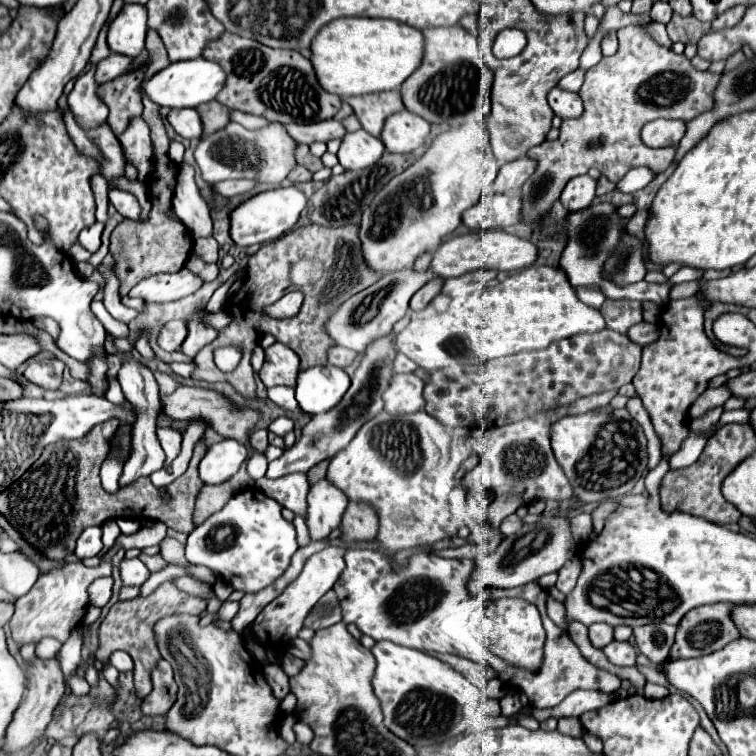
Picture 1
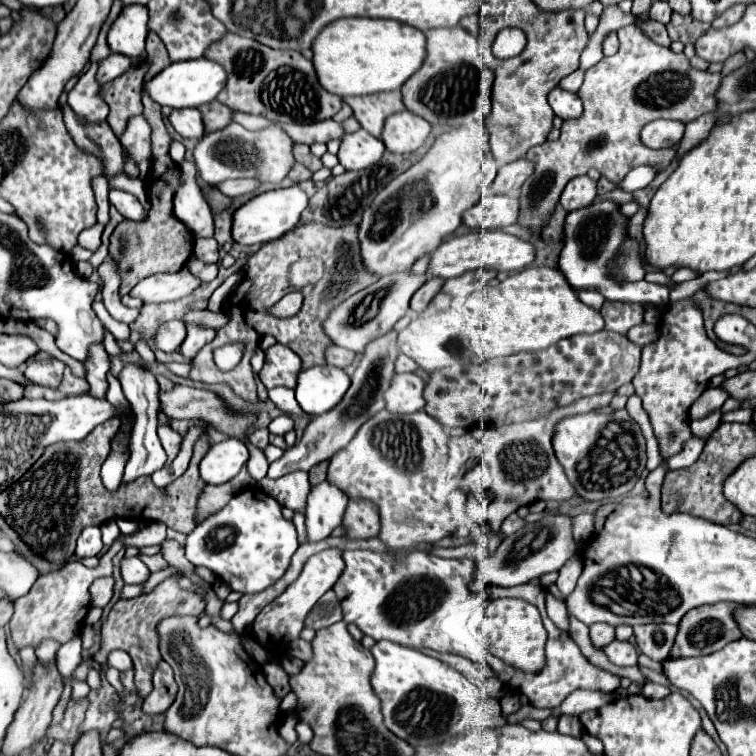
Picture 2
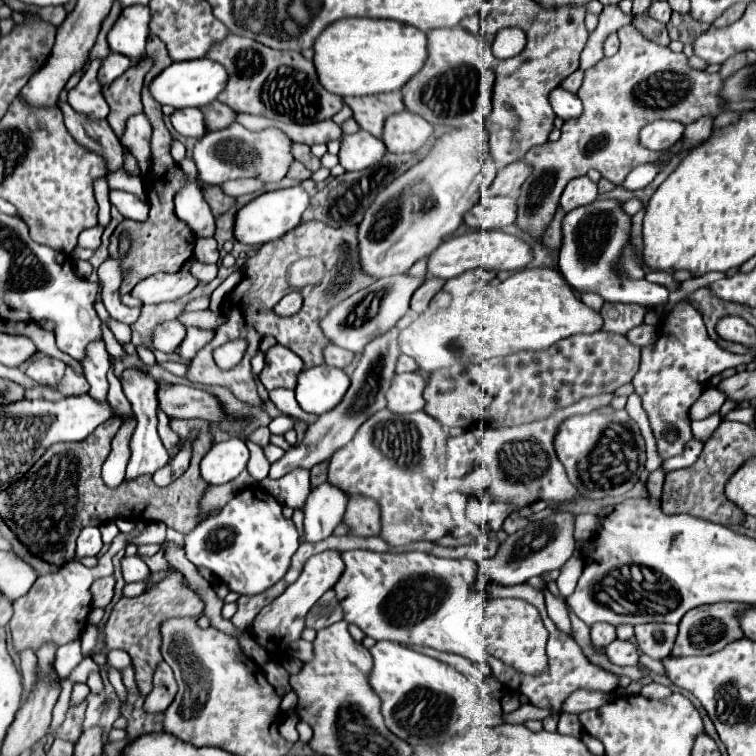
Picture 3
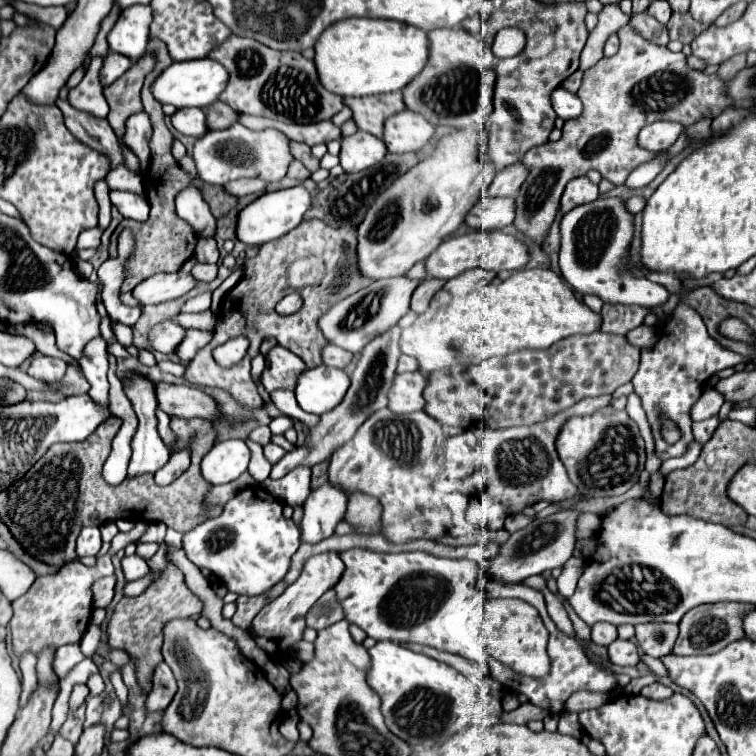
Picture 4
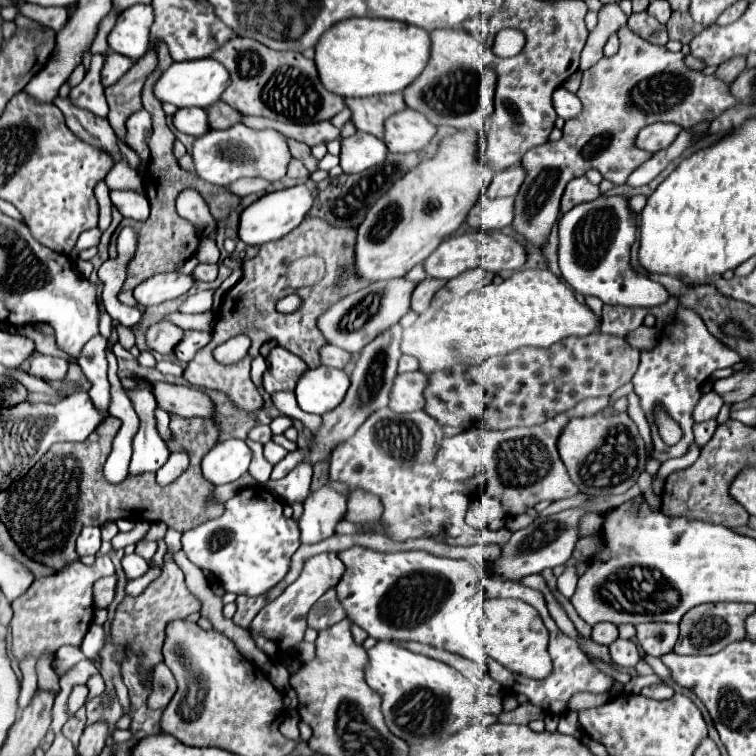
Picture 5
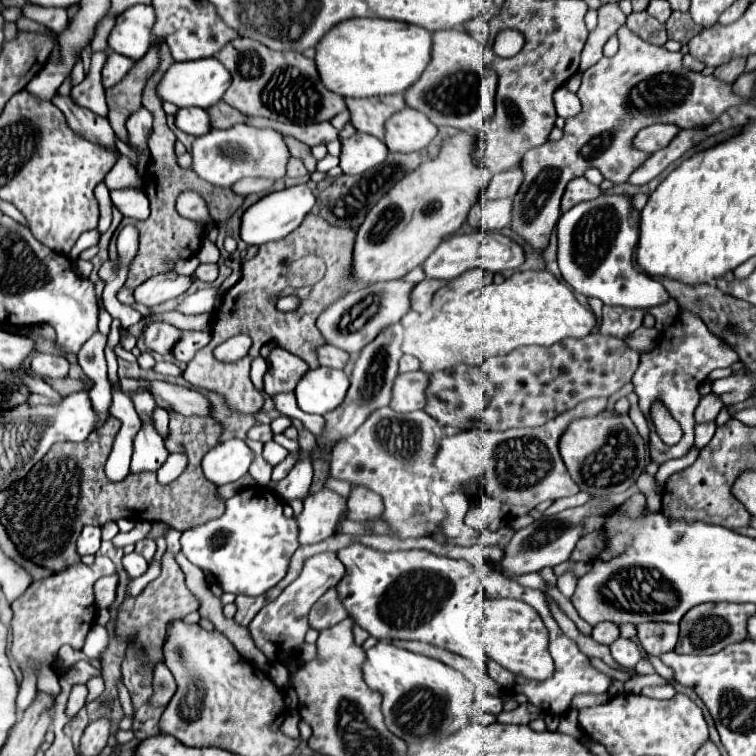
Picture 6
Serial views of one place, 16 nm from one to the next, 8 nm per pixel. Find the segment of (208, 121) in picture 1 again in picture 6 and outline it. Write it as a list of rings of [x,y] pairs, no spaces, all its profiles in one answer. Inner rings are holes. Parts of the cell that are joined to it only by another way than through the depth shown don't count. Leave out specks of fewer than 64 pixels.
[[[218,102],[212,108],[206,108],[210,120],[212,120],[212,128],[232,128],[234,124],[240,124],[246,120],[246,116],[242,112],[236,112],[232,106]]]

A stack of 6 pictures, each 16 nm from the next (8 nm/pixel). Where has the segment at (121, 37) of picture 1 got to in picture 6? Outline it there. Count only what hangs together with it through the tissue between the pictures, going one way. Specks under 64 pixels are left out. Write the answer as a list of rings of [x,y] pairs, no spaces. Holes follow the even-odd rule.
[[[132,6],[118,16],[116,26],[108,36],[108,46],[116,54],[140,60],[154,40],[152,24],[154,24],[152,6]]]

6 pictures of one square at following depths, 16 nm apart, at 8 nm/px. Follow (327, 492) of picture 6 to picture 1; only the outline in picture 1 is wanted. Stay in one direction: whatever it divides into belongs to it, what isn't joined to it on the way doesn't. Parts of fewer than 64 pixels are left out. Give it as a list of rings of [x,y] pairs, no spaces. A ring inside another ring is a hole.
[[[326,478],[314,482],[308,490],[308,530],[312,540],[322,540],[334,528],[348,506],[346,494]]]

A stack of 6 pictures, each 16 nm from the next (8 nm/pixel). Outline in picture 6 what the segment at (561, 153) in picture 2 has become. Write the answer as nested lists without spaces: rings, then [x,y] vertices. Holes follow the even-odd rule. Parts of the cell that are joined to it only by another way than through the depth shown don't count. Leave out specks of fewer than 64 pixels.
[[[626,26],[618,30],[620,38],[620,50],[612,58],[602,58],[598,60],[592,68],[584,71],[582,76],[582,86],[578,90],[580,102],[582,102],[582,112],[570,120],[566,120],[564,126],[564,136],[558,142],[548,140],[546,144],[532,148],[524,154],[524,182],[514,198],[514,210],[512,210],[512,230],[520,234],[526,242],[530,242],[536,250],[544,250],[548,244],[548,238],[552,234],[554,224],[560,218],[560,198],[564,194],[566,184],[572,178],[582,176],[590,166],[598,168],[602,176],[614,184],[624,184],[628,176],[644,164],[650,156],[646,152],[640,152],[632,146],[634,136],[638,130],[642,130],[648,124],[656,122],[666,122],[666,124],[678,124],[680,128],[694,128],[700,124],[712,124],[724,110],[730,106],[742,104],[742,100],[732,92],[730,84],[714,78],[714,76],[704,76],[702,72],[692,72],[684,68],[682,64],[682,54],[680,52],[670,52],[664,46],[654,46],[634,32],[630,32]]]

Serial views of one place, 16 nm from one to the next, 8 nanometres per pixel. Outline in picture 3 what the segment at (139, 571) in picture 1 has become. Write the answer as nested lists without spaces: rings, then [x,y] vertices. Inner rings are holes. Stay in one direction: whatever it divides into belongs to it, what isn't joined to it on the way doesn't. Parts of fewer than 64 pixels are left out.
[[[130,556],[130,558],[122,558],[122,576],[124,576],[126,584],[142,582],[142,580],[146,580],[150,576],[150,570],[142,562],[140,556]]]

